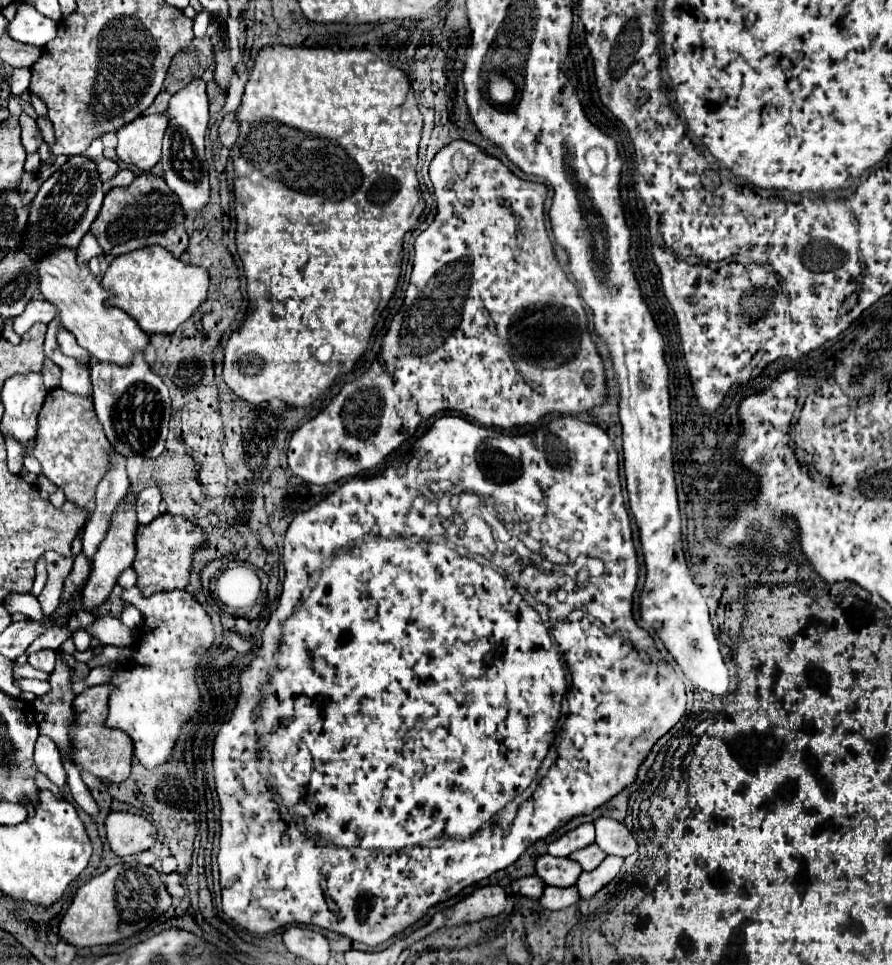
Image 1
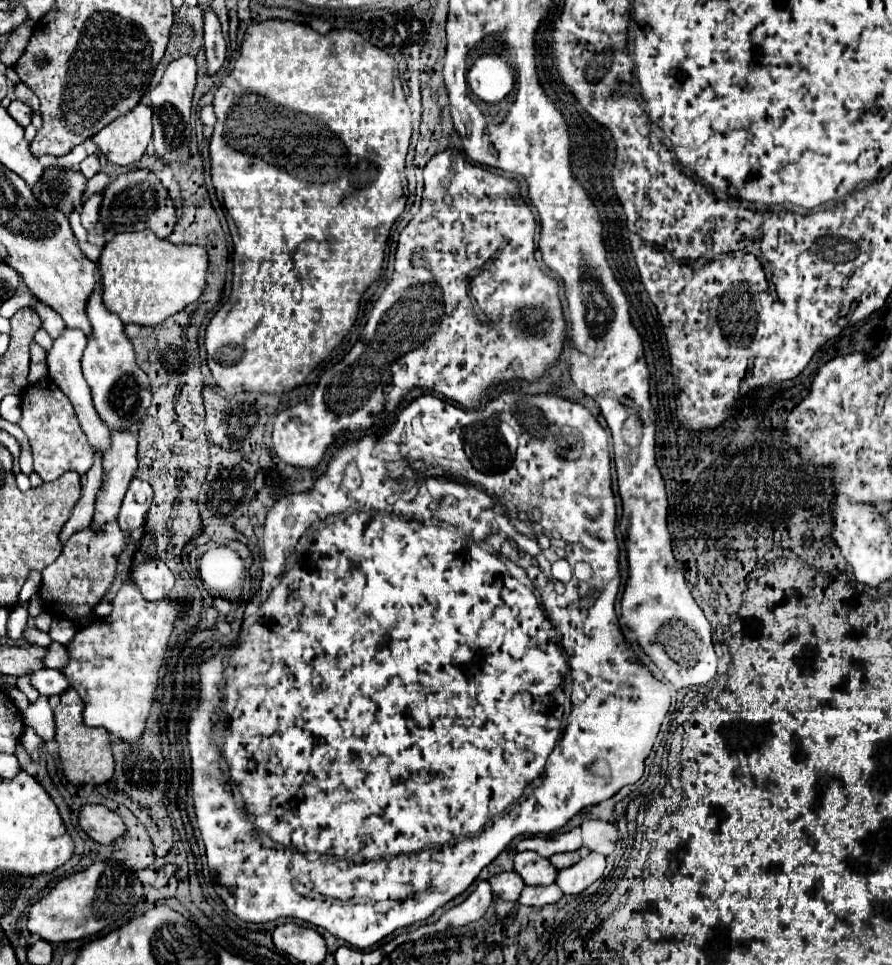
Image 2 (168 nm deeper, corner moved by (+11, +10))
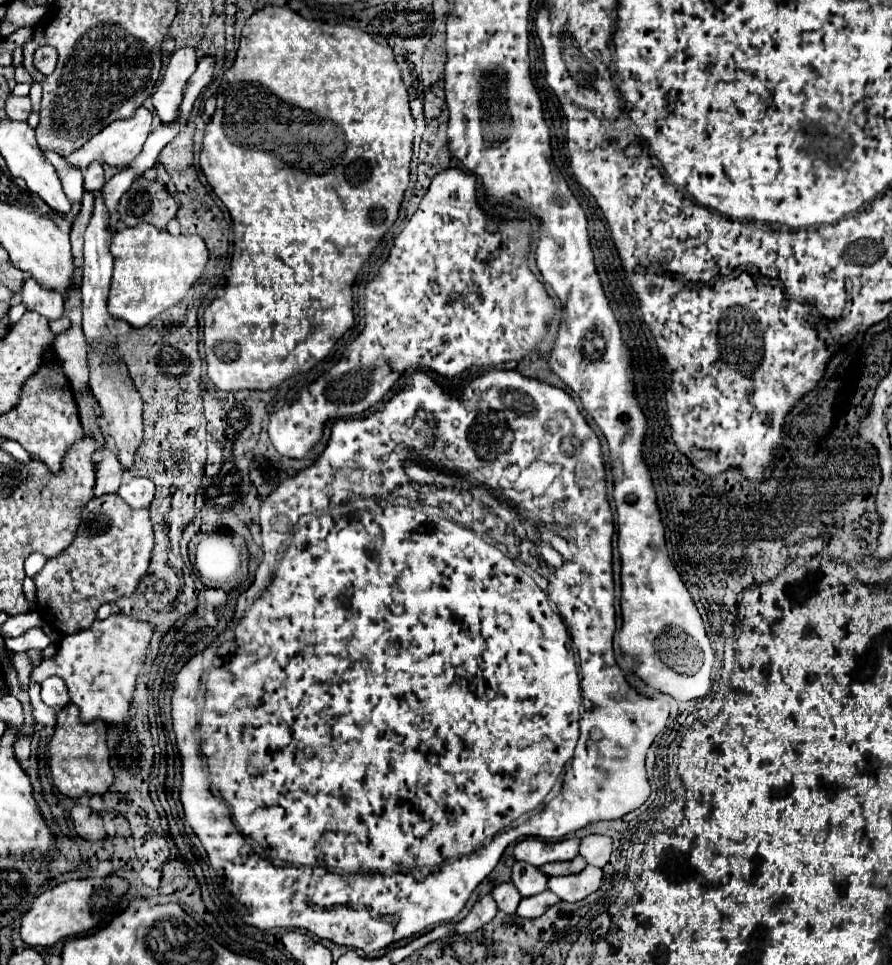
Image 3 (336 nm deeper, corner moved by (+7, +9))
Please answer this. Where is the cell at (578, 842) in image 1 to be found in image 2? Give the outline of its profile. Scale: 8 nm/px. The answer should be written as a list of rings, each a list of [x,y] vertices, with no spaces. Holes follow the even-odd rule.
[[[575,827],[575,829],[567,831],[567,833],[521,839],[519,845],[517,845],[517,851],[537,851],[543,857],[551,857],[555,853],[575,851],[579,847],[581,847],[581,829]]]

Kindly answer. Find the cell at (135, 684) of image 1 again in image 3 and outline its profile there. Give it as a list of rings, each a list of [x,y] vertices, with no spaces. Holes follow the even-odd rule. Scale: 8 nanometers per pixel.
[[[113,614],[107,620],[95,620],[91,628],[71,636],[63,636],[57,654],[45,658],[41,666],[33,670],[33,678],[43,682],[45,678],[63,678],[71,702],[81,710],[83,722],[125,722],[129,718],[131,696],[135,692],[137,676],[145,662],[145,650],[153,628],[145,622],[137,622],[125,614]]]

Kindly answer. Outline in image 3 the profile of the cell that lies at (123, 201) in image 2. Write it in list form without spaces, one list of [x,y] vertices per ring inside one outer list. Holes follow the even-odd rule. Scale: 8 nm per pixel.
[[[139,178],[121,196],[119,214],[127,226],[137,226],[141,222],[153,224],[157,230],[165,230],[167,222],[175,218],[177,204],[167,188],[155,180]]]

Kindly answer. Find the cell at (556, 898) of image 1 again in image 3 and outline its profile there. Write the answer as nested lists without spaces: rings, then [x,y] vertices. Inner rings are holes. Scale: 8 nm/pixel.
[[[545,890],[537,896],[523,898],[519,908],[517,908],[517,916],[521,916],[521,918],[539,918],[543,912],[547,912],[557,902],[559,902],[559,898],[553,892]]]

